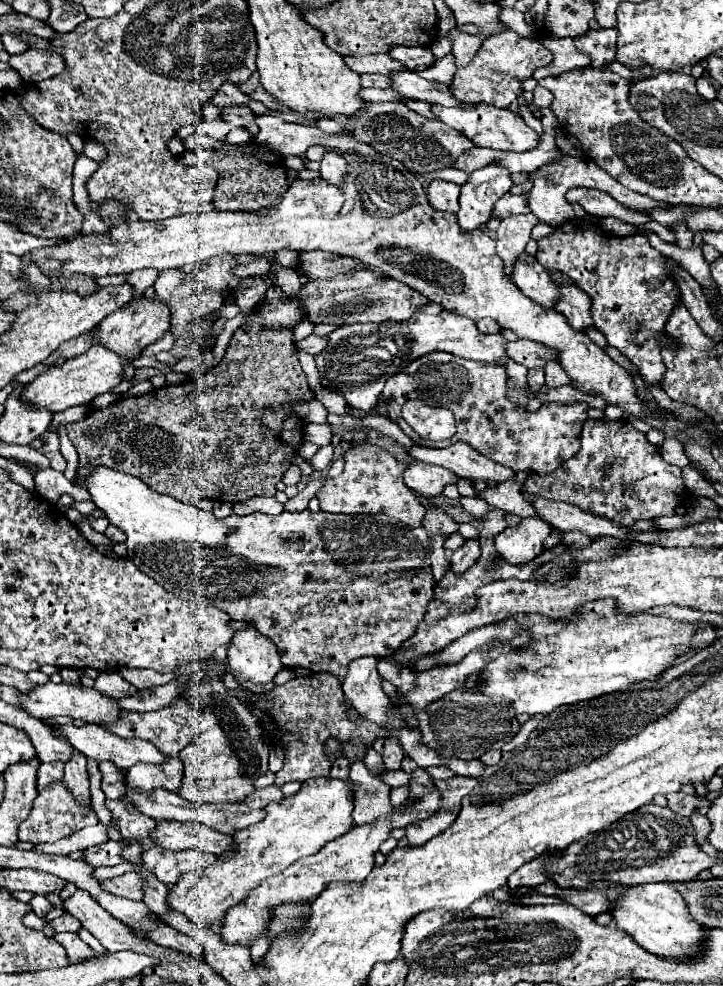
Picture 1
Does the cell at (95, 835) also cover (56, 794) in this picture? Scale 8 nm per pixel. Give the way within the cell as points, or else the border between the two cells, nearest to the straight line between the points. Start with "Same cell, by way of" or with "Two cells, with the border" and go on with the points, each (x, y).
Two cells, with the border (35, 845), (60, 841), (69, 835), (74, 835), (85, 827), (95, 826), (98, 822)

